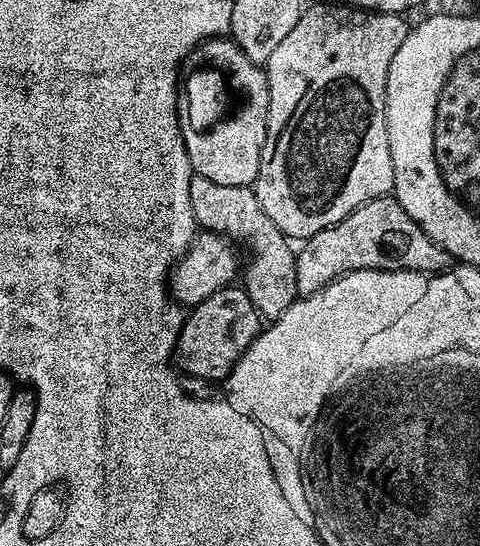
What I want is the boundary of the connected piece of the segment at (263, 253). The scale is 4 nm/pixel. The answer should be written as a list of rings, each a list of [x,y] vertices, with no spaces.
[[[193,174],[190,181],[190,205],[194,209],[197,224],[203,230],[223,235],[233,244],[239,245],[241,248],[244,246],[248,250],[249,263],[248,268],[245,271],[243,268],[242,271],[242,286],[265,320],[271,321],[278,318],[287,307],[296,302],[298,298],[296,293],[296,251],[288,236],[282,234],[278,225],[274,225],[274,221],[270,221],[270,217],[266,217],[262,205],[258,205],[258,197],[252,187],[218,185],[218,181],[210,181],[210,177]]]

